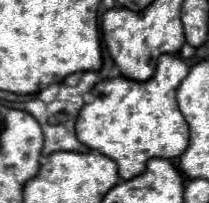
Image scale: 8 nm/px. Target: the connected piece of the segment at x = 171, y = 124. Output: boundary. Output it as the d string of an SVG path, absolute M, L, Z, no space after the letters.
M173 54L159 56L157 70L147 82L133 82L123 76L99 82L93 88L95 100L79 112L77 138L91 150L109 156L119 166L119 176L131 180L145 170L149 158L177 158L189 144L189 128L177 108L177 88L189 74L187 64Z

